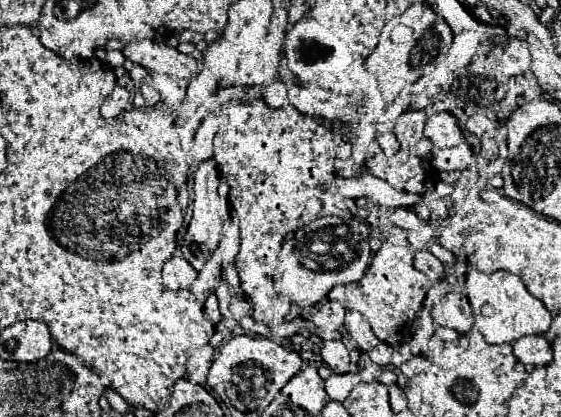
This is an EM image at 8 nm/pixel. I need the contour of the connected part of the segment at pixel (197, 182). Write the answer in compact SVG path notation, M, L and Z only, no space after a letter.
M214 159L202 161L194 173L194 201L192 201L192 219L186 227L186 233L182 237L180 243L180 253L182 257L194 267L200 269L206 259L210 257L210 253L216 249L218 245L218 235L222 229L222 219L220 219L220 197L216 193L220 183L220 175L218 175L218 167Z

